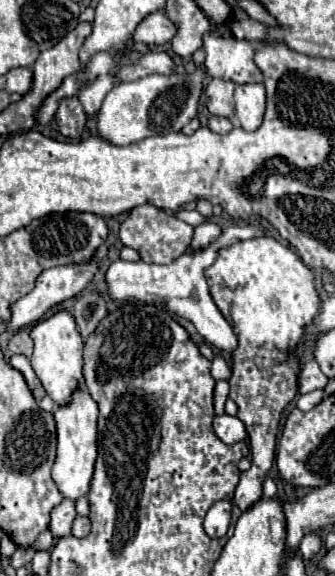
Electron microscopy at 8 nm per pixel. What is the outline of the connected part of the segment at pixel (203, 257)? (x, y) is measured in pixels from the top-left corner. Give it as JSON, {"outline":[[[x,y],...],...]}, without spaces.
{"outline":[[[233,224],[221,232],[221,238],[217,238],[217,242],[213,242],[213,246],[205,246],[205,250],[187,252],[179,260],[175,260],[167,266],[117,260],[109,266],[109,270],[105,274],[105,280],[109,284],[109,296],[117,302],[125,302],[125,300],[163,302],[169,312],[175,312],[175,314],[191,320],[195,324],[197,332],[205,338],[205,342],[231,354],[233,348],[237,346],[237,336],[209,294],[205,270],[217,260],[217,254],[221,252],[221,248],[231,246],[231,244],[241,242],[241,240],[247,240],[247,238],[253,238],[253,236],[261,236],[261,230],[257,226]]]}

